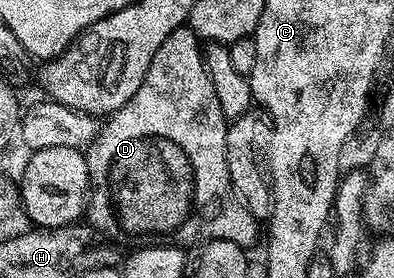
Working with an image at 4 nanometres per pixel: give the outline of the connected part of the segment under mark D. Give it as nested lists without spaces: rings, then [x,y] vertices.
[[[189,26],[172,30],[160,42],[160,50],[156,50],[148,74],[140,82],[140,90],[120,110],[101,121],[98,132],[85,149],[90,175],[85,215],[90,227],[115,245],[148,248],[152,244],[190,246],[203,240],[227,240],[250,250],[257,240],[259,243],[259,217],[253,216],[235,198],[230,187],[226,161],[228,121],[220,110],[216,90],[212,90],[212,78],[208,78],[208,70],[202,64],[202,49],[200,37]]]

